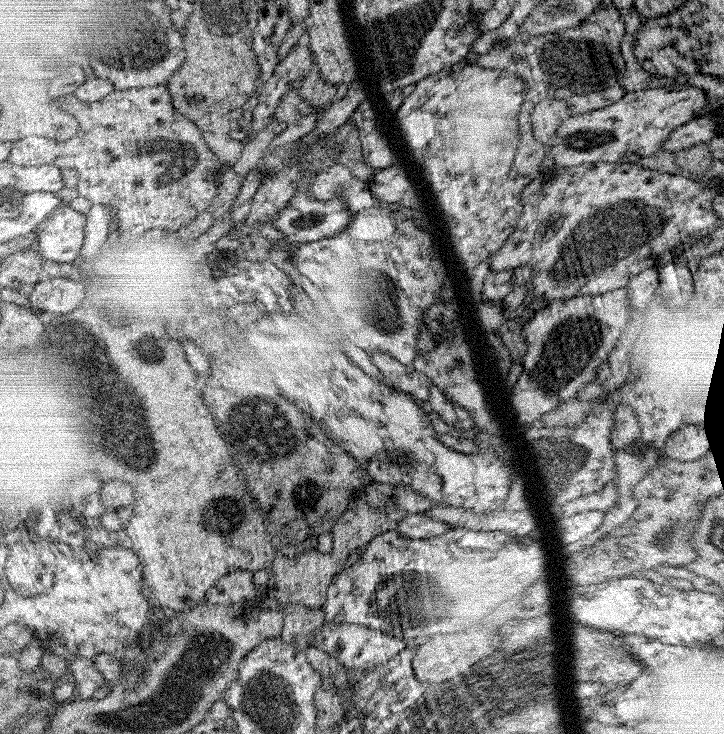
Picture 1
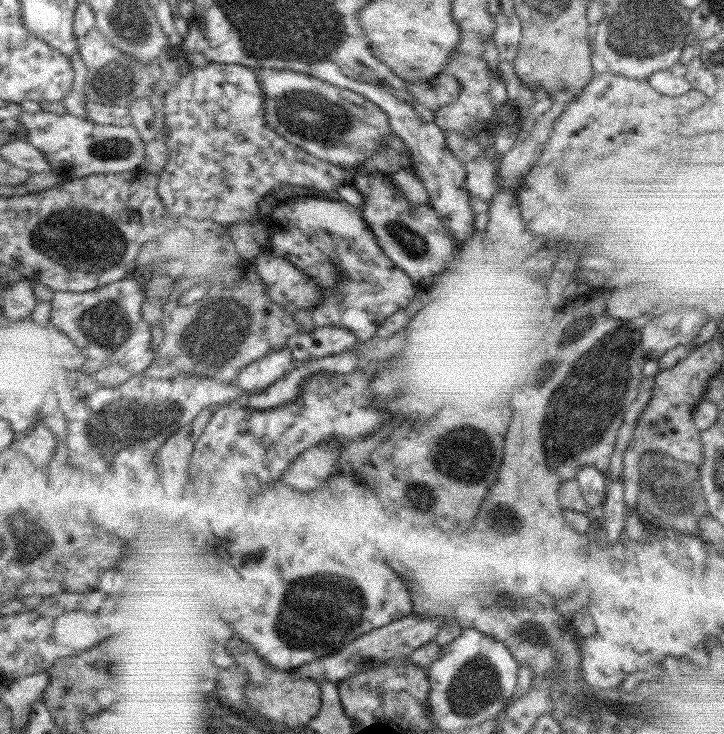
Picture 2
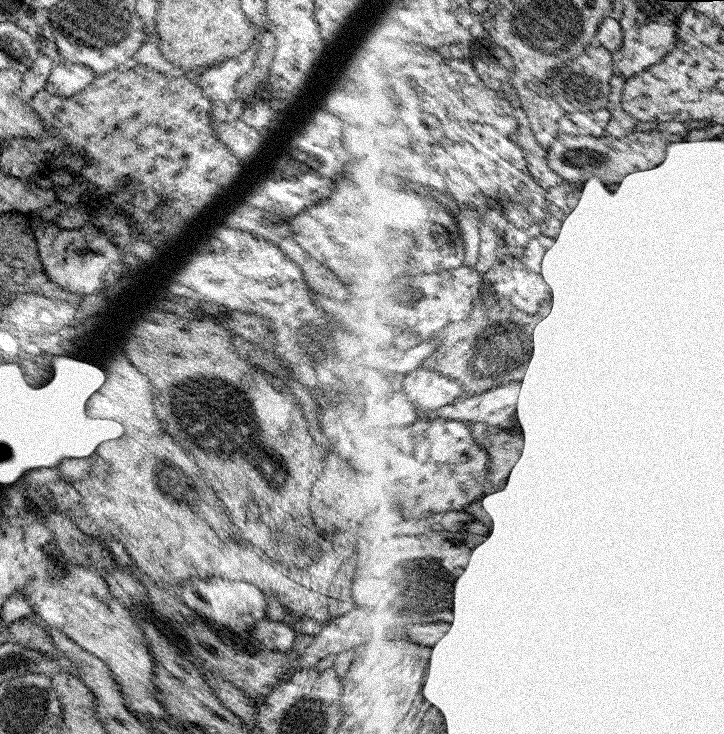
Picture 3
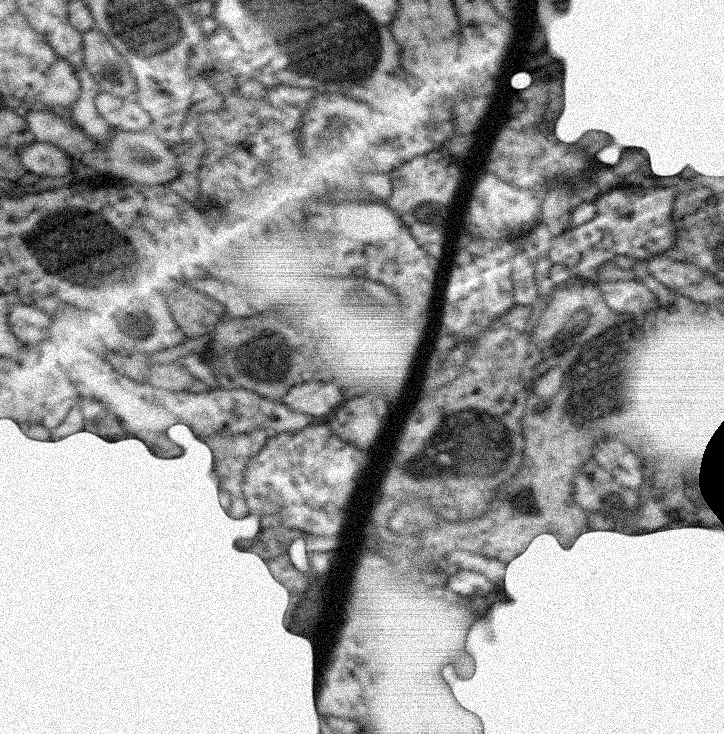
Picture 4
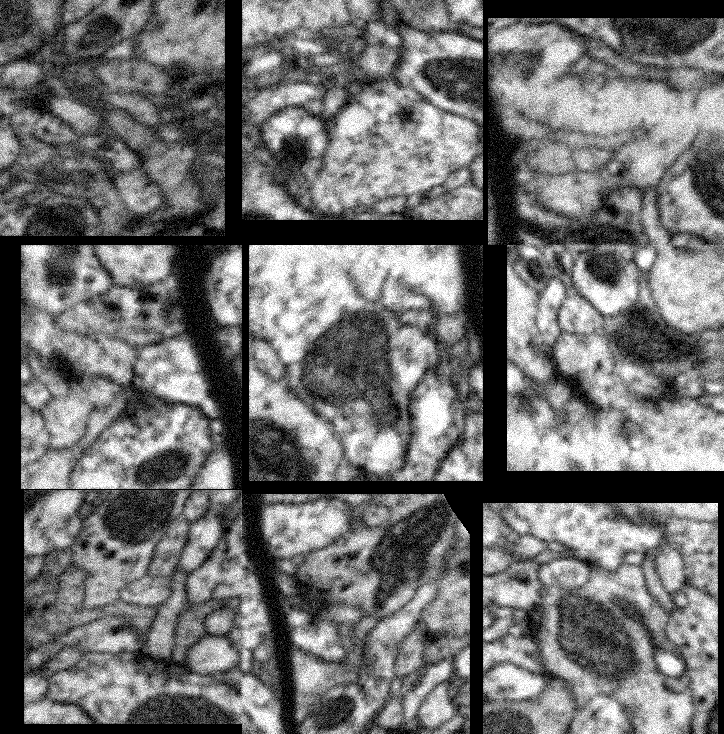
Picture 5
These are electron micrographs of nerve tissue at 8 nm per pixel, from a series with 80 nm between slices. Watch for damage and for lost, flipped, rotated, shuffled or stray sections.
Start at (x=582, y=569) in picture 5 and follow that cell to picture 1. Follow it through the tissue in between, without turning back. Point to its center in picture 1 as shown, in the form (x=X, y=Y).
(x=57, y=295)

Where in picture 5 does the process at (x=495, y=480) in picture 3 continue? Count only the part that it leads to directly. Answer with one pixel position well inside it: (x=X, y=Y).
(x=611, y=243)

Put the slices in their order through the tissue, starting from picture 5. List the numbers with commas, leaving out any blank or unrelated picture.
5, 4, 3, 2, 1

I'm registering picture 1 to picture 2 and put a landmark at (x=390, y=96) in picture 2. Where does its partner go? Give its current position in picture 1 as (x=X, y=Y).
(x=354, y=96)

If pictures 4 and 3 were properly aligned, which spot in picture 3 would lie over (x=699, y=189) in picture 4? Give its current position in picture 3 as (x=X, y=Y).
(x=13, y=218)

